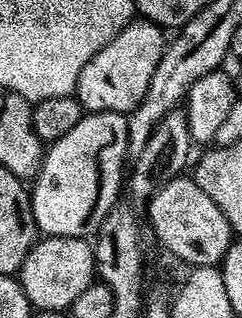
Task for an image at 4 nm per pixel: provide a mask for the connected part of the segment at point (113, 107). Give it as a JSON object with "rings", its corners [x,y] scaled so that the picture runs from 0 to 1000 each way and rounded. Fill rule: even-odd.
{"rings":[[[570,53],[529,69],[421,157],[401,157],[376,189],[326,226],[310,305],[335,327],[339,349],[397,352],[455,346],[479,358],[529,362],[595,308],[624,239],[665,186],[665,167],[690,142],[690,119],[669,85]]]}

